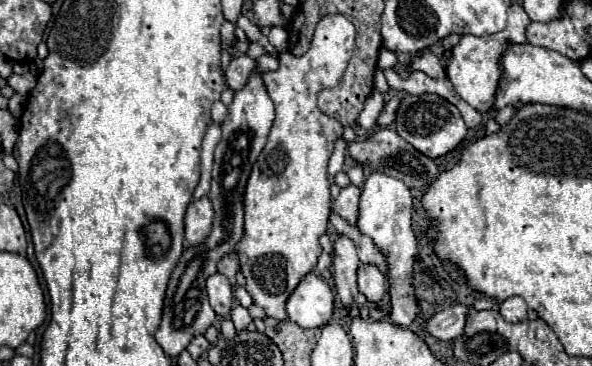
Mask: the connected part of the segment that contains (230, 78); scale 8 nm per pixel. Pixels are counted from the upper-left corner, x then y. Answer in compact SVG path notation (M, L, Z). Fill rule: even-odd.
M239 55L239 57L233 57L231 59L231 65L227 67L225 71L225 77L227 77L227 85L233 89L233 91L239 91L245 83L247 83L247 77L249 73L253 71L255 67L255 61L247 55Z

